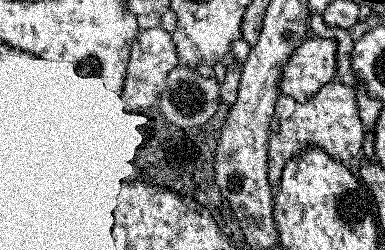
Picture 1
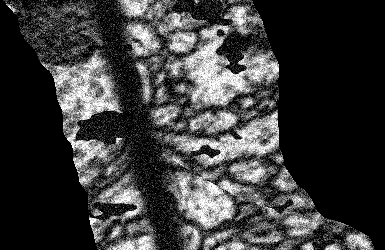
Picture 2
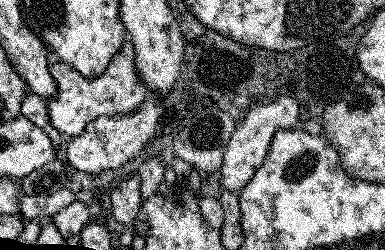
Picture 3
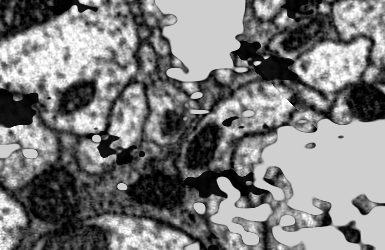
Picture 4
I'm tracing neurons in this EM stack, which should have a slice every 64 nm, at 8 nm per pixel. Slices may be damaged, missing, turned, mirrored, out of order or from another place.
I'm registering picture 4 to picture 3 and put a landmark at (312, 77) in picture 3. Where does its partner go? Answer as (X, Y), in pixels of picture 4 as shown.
(72, 188)

